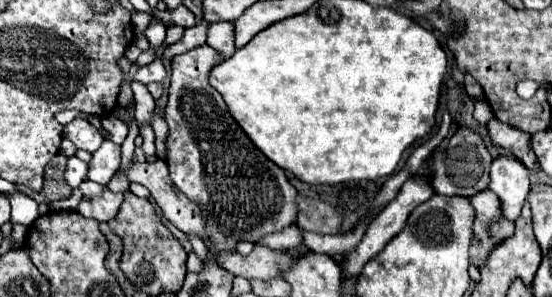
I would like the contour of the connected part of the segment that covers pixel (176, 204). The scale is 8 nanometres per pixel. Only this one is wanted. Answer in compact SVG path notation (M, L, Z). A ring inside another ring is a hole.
M133 159L129 167L121 167L117 175L125 175L129 181L145 185L151 191L155 203L161 207L163 217L167 217L183 233L197 233L205 239L205 229L195 203L189 203L189 199L185 199L185 195L173 187L167 163L163 159L157 159L153 163Z

